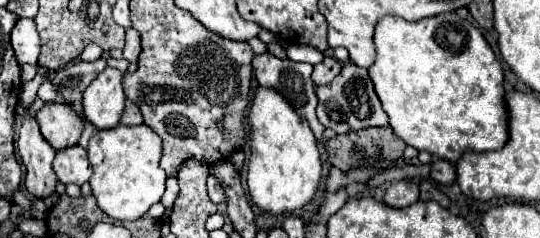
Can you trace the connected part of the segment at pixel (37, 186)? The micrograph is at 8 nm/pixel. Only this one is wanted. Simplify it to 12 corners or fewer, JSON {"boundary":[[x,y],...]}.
{"boundary":[[25,116],[17,146],[35,198],[57,184],[55,148]]}

